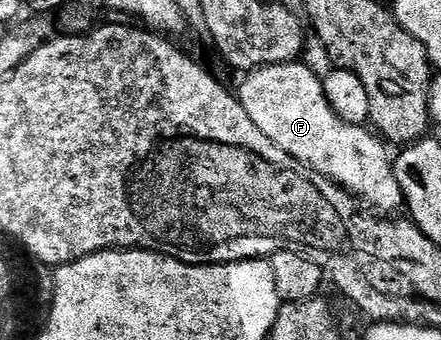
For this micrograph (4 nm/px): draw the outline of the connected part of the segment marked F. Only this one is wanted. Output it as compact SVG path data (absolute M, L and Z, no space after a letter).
M302 63L266 64L245 73L246 81L236 88L236 95L244 110L248 110L248 118L252 118L252 122L256 122L256 126L260 126L260 130L264 130L264 134L268 134L268 138L272 138L272 142L280 146L280 150L292 154L292 158L324 174L359 201L367 200L371 209L382 214L397 213L394 211L398 207L401 209L404 201L400 183L394 173L392 152L389 152L391 149L369 127L344 122L344 118L340 118L328 102L323 77L317 76L308 65Z

